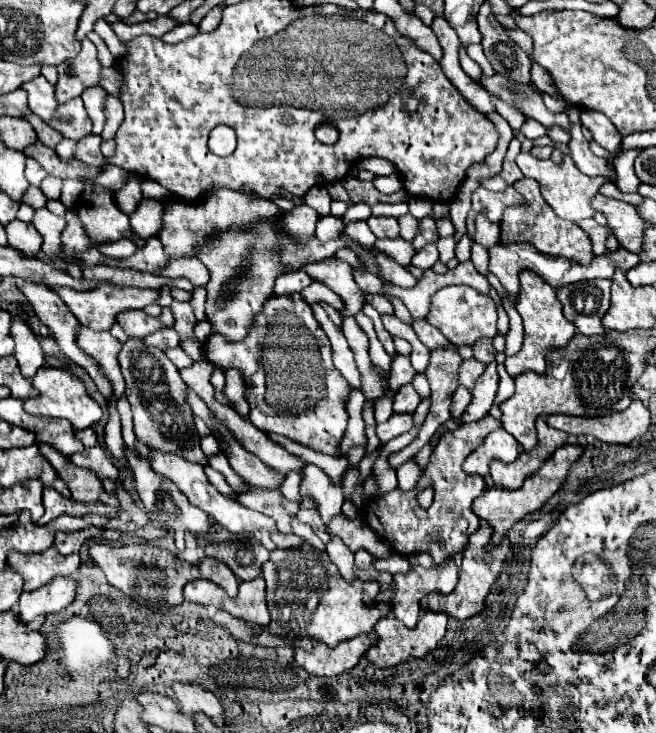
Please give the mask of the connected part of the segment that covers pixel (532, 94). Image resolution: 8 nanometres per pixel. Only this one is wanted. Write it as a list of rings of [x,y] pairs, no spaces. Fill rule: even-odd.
[[[530,87],[530,89],[524,91],[524,101],[522,101],[520,107],[524,107],[524,117],[528,117],[528,119],[536,119],[538,123],[542,123],[546,127],[560,125],[560,127],[564,127],[565,131],[570,132],[570,123],[568,123],[566,113],[558,113],[558,115],[550,113],[546,109],[546,105],[542,103],[540,93],[536,89]]]

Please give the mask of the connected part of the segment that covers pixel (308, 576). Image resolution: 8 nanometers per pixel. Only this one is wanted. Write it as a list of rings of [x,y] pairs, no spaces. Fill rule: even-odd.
[[[306,545],[294,549],[274,549],[270,559],[264,563],[264,579],[268,609],[272,615],[268,629],[270,633],[286,639],[314,637],[330,647],[336,647],[340,641],[352,639],[358,633],[370,633],[382,617],[382,611],[374,601],[380,585],[360,579],[346,581],[338,567],[328,559],[326,551],[320,553]]]

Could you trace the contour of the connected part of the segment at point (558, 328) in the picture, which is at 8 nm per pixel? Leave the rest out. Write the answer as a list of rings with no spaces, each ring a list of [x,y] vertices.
[[[524,269],[520,273],[520,293],[516,297],[516,311],[520,313],[522,323],[524,323],[524,343],[516,355],[506,357],[506,361],[504,361],[506,371],[510,377],[516,377],[526,371],[544,373],[546,371],[546,353],[552,347],[564,347],[574,337],[576,327],[572,327],[572,323],[568,323],[568,319],[564,319],[564,315],[560,311],[560,301],[554,295],[554,287],[550,287],[540,275],[536,275],[534,271],[528,271],[528,269]]]

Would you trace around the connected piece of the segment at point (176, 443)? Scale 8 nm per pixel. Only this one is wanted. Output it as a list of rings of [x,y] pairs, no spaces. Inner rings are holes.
[[[138,339],[126,341],[122,345],[122,351],[120,351],[118,359],[120,359],[122,375],[126,379],[126,397],[128,397],[130,405],[132,405],[132,413],[134,413],[136,439],[142,445],[146,445],[146,447],[156,447],[158,451],[178,453],[180,457],[188,459],[190,463],[208,465],[208,457],[200,449],[200,435],[198,435],[198,431],[194,427],[192,409],[190,409],[190,405],[186,401],[188,387],[180,379],[180,373],[174,367],[174,363],[168,361],[166,355],[160,349],[150,349]],[[154,357],[164,367],[164,371],[145,371],[154,365]],[[134,368],[139,371],[134,371]],[[160,425],[168,425],[172,429],[172,433],[170,435],[162,435],[160,433]]]

